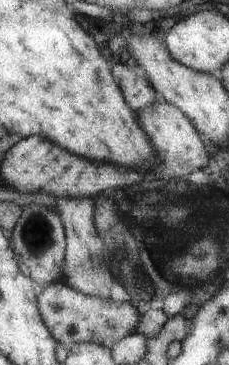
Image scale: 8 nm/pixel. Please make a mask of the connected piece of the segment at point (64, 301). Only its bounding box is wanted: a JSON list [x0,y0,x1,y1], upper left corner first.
[39,279,141,347]

